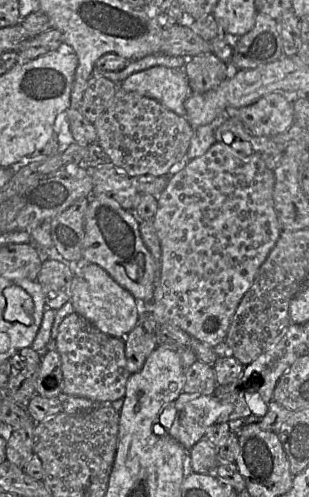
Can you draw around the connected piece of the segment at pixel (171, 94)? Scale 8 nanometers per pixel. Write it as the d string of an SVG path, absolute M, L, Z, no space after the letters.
M153 66L131 74L118 85L126 92L155 99L180 116L186 114L184 102L191 89L184 69Z

